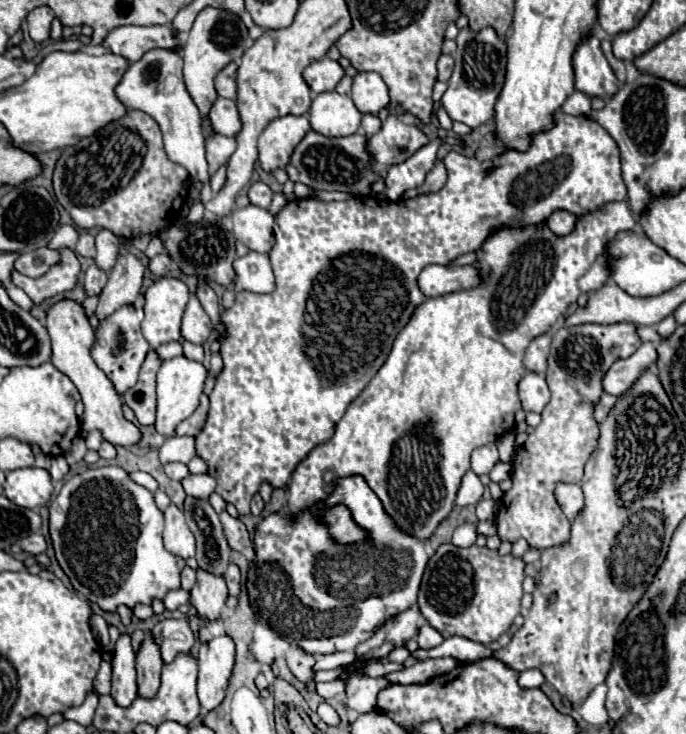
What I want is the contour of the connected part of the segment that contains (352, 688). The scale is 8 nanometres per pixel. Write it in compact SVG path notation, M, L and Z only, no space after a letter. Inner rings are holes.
M352 668L348 674L342 674L342 678L348 676L348 708L364 714L376 710L376 694L380 688L386 688L390 682L386 678L364 678L358 676L358 668Z

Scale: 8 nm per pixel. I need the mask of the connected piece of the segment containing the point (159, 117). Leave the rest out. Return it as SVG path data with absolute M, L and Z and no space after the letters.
M162 48L146 52L138 62L130 64L122 82L116 86L116 96L126 104L126 108L142 110L158 122L168 158L186 168L194 182L206 182L210 178L204 156L204 130L200 128L200 114L196 112L196 104L192 104L192 98L184 88L180 54Z

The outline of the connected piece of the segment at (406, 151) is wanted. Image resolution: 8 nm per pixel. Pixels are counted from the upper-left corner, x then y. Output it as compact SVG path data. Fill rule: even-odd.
M388 116L380 132L368 138L368 150L376 164L398 164L428 144L428 136L398 116Z

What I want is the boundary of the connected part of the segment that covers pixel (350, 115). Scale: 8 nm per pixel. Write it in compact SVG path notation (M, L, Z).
M322 92L312 100L310 124L322 136L350 136L360 128L362 114L346 94Z

